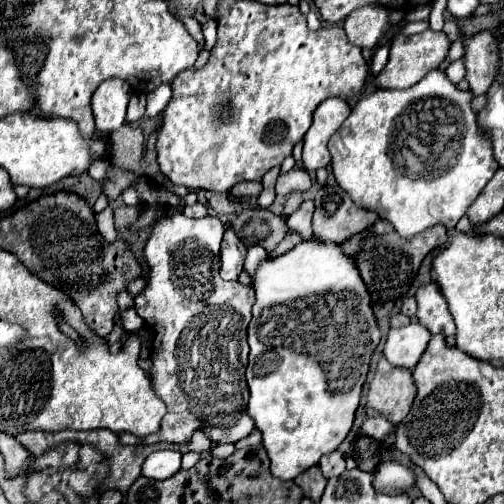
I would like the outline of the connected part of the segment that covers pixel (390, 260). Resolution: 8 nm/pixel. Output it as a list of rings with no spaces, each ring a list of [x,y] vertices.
[[[377,220],[371,228],[359,232],[357,236],[349,238],[343,242],[343,250],[355,260],[369,292],[371,292],[371,306],[375,312],[375,318],[381,320],[383,316],[393,314],[395,306],[399,300],[405,298],[419,266],[421,260],[437,246],[443,246],[447,242],[447,228],[435,226],[427,228],[427,232],[421,232],[419,236],[413,238],[401,238],[387,220]]]

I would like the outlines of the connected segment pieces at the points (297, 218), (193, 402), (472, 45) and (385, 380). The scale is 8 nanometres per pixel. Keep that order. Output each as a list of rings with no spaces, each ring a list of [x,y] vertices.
[[[305,200],[289,218],[287,218],[287,226],[295,232],[299,232],[305,240],[309,238],[317,238],[311,230],[311,218],[313,218],[313,210],[315,210],[315,204],[313,200]]]
[[[159,208],[151,236],[145,242],[143,254],[149,266],[147,286],[137,294],[135,310],[145,324],[155,332],[153,336],[153,368],[151,386],[155,394],[167,404],[161,430],[143,440],[143,444],[155,442],[189,442],[189,438],[201,430],[213,444],[237,442],[245,438],[255,422],[247,414],[249,388],[245,382],[247,366],[247,326],[251,320],[253,288],[239,282],[225,282],[219,276],[219,246],[225,232],[225,224],[217,216],[187,218],[181,208]]]
[[[479,32],[473,38],[465,40],[465,68],[467,68],[467,82],[475,96],[487,94],[499,68],[499,42],[493,38],[491,32]]]
[[[385,358],[379,360],[375,378],[369,386],[367,408],[373,408],[379,416],[397,426],[411,410],[417,388],[407,368],[395,368]]]

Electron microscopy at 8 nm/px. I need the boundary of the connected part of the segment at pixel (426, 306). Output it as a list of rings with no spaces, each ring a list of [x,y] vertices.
[[[433,282],[419,286],[419,290],[415,292],[415,300],[417,300],[419,324],[423,324],[431,334],[443,334],[443,336],[455,334],[453,316],[447,308],[447,302],[443,300],[443,294]]]

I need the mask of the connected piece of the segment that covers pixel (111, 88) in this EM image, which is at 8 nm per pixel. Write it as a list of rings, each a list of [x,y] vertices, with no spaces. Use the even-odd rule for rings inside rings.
[[[121,78],[105,80],[93,94],[93,116],[101,134],[111,134],[125,124],[131,88]]]

